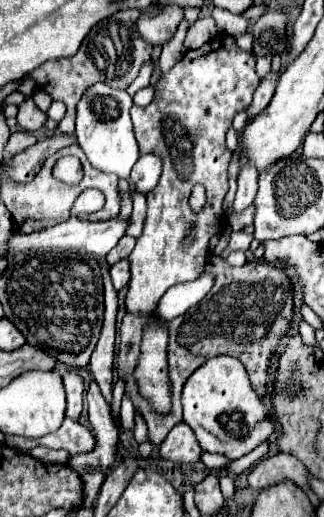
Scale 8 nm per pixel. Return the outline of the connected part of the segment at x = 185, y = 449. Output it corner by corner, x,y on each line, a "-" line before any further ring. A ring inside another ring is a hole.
180,422
170,430
166,440
160,446
160,456
166,460
172,460
176,464
196,464
200,462
202,448
198,440
194,438
188,424

